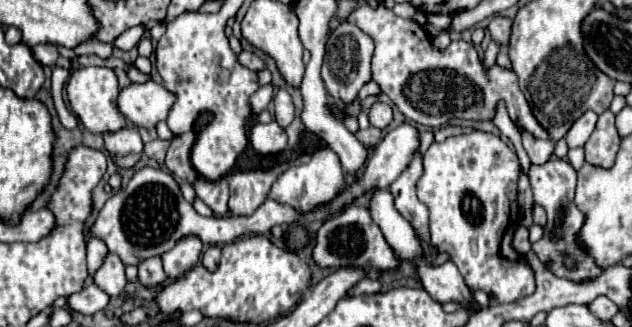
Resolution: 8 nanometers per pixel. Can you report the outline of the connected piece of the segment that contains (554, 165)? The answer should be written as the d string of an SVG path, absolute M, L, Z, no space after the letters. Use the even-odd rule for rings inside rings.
M552 157L550 161L542 165L530 165L528 171L532 193L536 205L542 205L548 213L548 225L544 231L544 237L532 245L532 251L538 253L538 257L546 263L552 259L552 265L548 267L556 277L566 277L566 279L592 279L600 275L602 267L596 267L594 259L590 255L584 255L584 251L576 251L576 231L580 231L580 211L576 211L576 205L572 203L574 199L574 189L576 189L576 171L574 167L558 157Z

